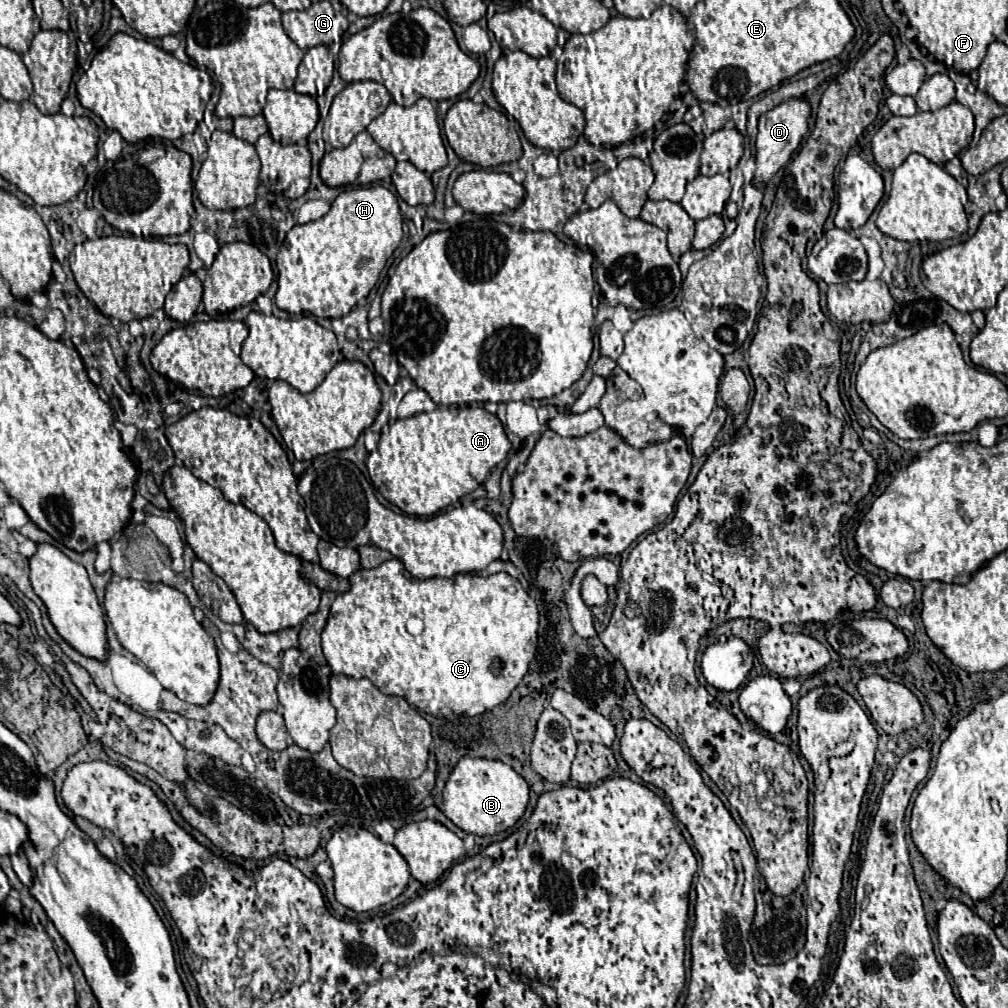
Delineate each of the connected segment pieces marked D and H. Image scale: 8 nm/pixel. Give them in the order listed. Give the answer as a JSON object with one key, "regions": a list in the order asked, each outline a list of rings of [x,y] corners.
{"regions":[[[[799,96],[799,98],[789,98],[781,102],[777,108],[771,112],[763,114],[759,120],[759,134],[757,134],[757,170],[755,170],[755,182],[759,186],[765,186],[765,182],[781,168],[785,166],[793,152],[799,148],[803,136],[809,130],[809,118],[811,118],[811,106],[809,102]]],[[[383,186],[341,192],[331,210],[309,224],[297,224],[277,254],[275,302],[289,314],[341,318],[377,284],[395,248],[401,244],[401,212],[397,198]]]]}

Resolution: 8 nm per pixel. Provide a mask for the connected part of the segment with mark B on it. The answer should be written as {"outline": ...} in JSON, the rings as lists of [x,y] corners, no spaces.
{"outline":[[[461,758],[443,790],[443,814],[467,834],[493,836],[511,828],[529,802],[527,782],[507,764],[487,758]]]}

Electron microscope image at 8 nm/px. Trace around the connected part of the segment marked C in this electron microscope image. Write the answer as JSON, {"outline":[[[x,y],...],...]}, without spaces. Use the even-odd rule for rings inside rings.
{"outline":[[[393,558],[377,568],[355,572],[349,582],[351,590],[335,598],[321,634],[323,654],[333,674],[369,678],[383,694],[401,696],[413,708],[445,720],[477,716],[499,706],[527,674],[537,650],[539,612],[535,600],[507,572],[487,578],[457,574],[453,578],[417,580],[405,574],[403,564]],[[495,662],[501,664],[499,670],[493,666]]]}

